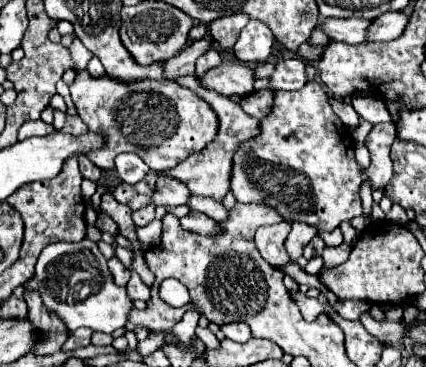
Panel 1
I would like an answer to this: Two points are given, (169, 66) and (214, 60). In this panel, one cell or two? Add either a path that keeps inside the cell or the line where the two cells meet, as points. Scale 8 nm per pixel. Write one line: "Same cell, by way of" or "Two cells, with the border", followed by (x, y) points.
Two cells, with the border (195, 74), (196, 61), (202, 55), (204, 55), (206, 51), (209, 51), (211, 48), (215, 46)

